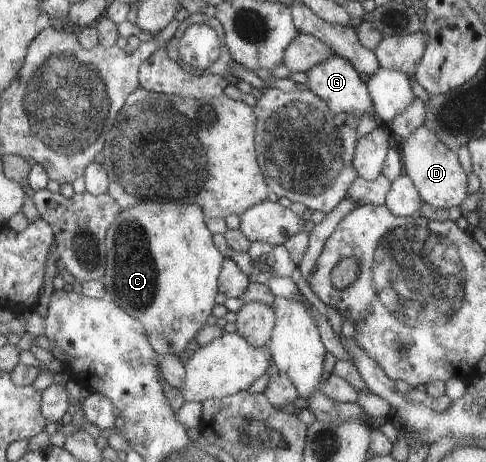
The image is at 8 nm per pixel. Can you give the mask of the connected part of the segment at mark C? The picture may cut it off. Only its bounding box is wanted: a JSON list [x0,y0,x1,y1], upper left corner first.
[100,200,224,357]

